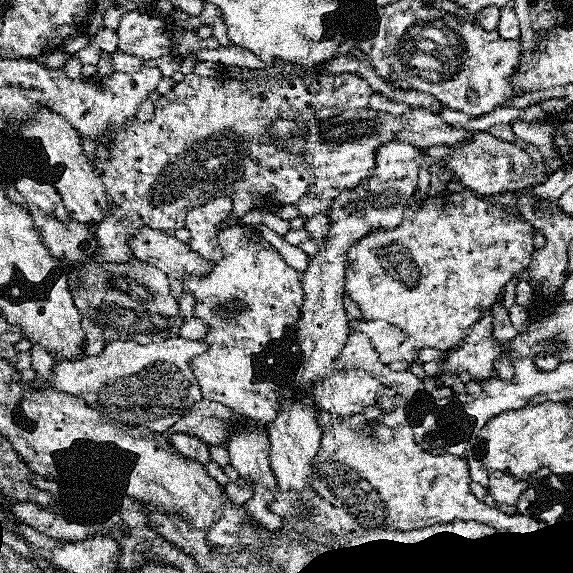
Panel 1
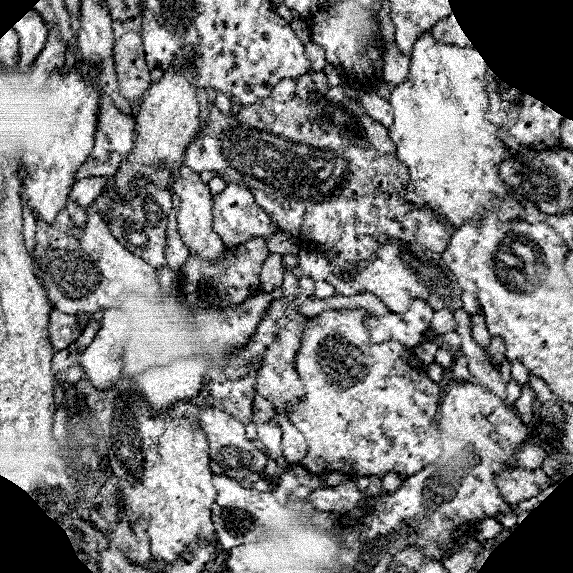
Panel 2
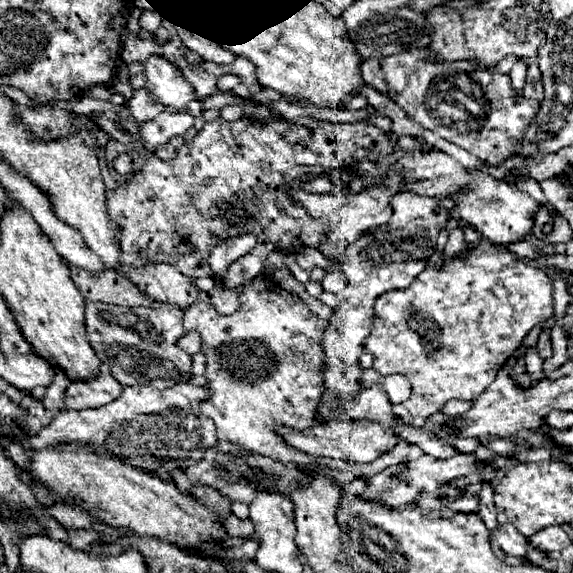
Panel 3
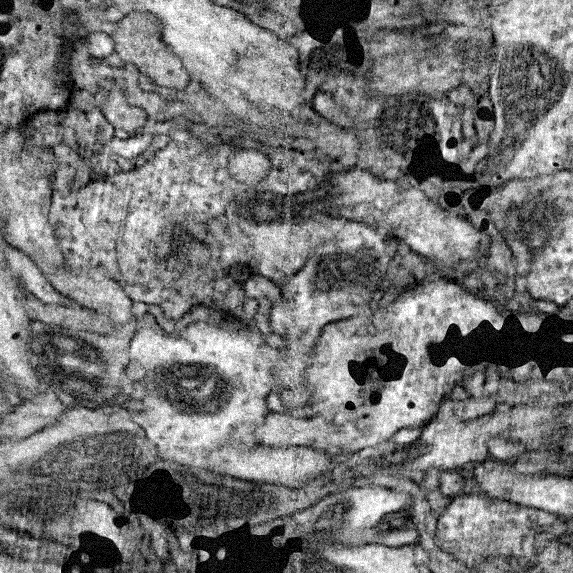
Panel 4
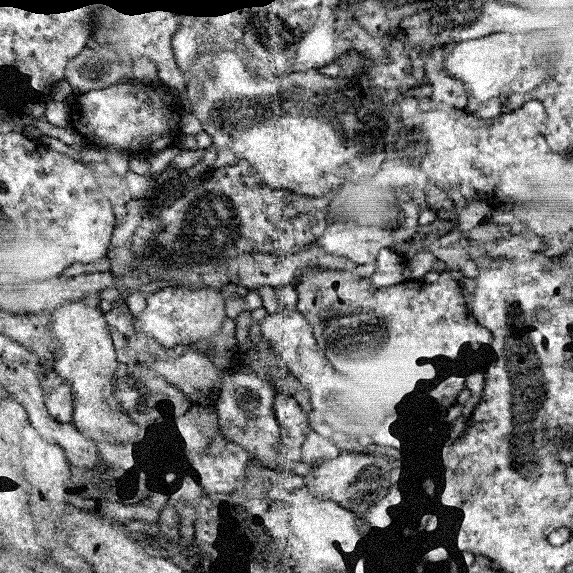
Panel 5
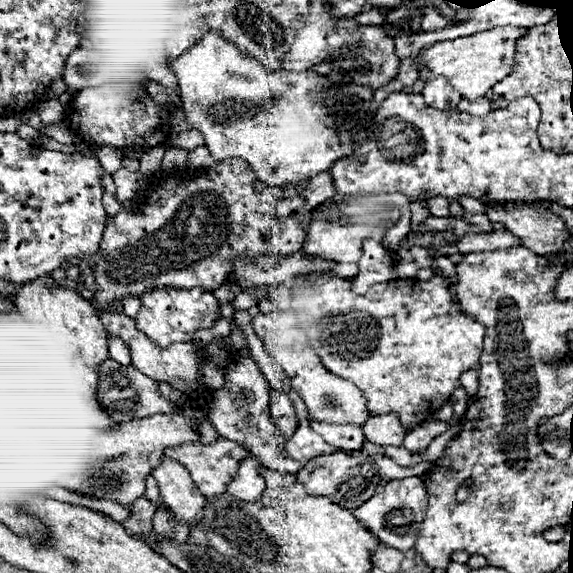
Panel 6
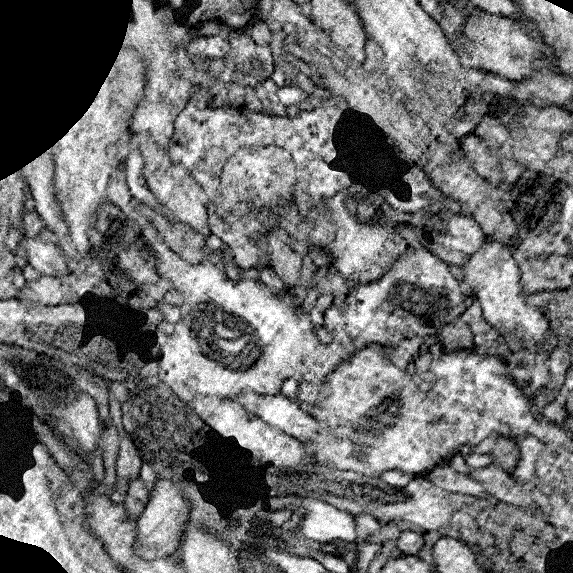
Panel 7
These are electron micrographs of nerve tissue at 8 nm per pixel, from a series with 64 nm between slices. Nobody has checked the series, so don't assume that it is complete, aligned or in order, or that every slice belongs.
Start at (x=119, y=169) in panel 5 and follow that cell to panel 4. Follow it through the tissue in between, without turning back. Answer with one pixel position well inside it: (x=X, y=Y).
(x=93, y=133)

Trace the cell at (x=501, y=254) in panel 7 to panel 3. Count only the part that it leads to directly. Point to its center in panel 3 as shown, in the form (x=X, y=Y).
(x=499, y=210)

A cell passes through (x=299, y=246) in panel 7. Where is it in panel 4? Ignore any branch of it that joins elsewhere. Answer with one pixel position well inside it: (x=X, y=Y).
(x=222, y=281)

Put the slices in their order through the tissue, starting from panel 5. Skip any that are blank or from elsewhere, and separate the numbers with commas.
5, 6, 2, 1, 3, 4, 7

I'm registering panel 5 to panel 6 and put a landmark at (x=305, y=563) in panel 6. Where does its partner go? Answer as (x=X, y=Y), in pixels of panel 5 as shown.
(x=310, y=565)

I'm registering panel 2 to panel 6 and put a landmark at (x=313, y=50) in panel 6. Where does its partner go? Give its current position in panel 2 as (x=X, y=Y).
(x=529, y=141)

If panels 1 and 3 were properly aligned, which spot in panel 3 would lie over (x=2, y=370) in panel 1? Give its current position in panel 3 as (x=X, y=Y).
(x=21, y=412)

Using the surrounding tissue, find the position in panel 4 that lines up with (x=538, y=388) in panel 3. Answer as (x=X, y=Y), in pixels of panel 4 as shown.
(x=485, y=419)

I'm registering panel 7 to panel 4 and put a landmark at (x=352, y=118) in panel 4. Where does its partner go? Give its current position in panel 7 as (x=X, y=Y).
(x=490, y=171)

